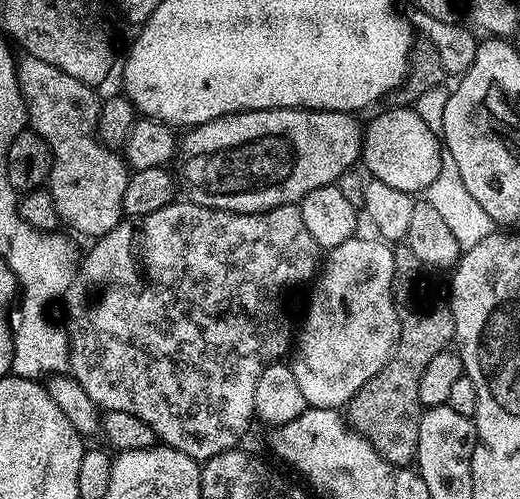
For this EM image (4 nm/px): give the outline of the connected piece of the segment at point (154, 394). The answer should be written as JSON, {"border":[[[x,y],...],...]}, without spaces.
{"border":[[[188,199],[174,200],[172,205],[143,218],[140,224],[122,223],[107,235],[92,242],[89,254],[79,261],[77,276],[69,292],[64,294],[65,313],[69,318],[63,321],[63,328],[69,336],[69,368],[72,378],[96,403],[101,411],[127,411],[135,415],[155,431],[158,442],[169,445],[175,451],[193,458],[198,463],[210,461],[228,449],[242,444],[249,424],[255,421],[255,387],[259,387],[259,375],[269,365],[278,364],[281,357],[290,352],[291,333],[289,321],[285,318],[285,296],[296,285],[312,282],[319,269],[319,250],[311,231],[303,224],[303,215],[297,205],[280,205],[265,213],[232,213],[196,205]]]}

